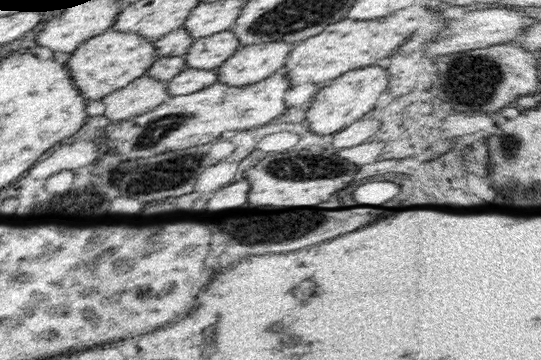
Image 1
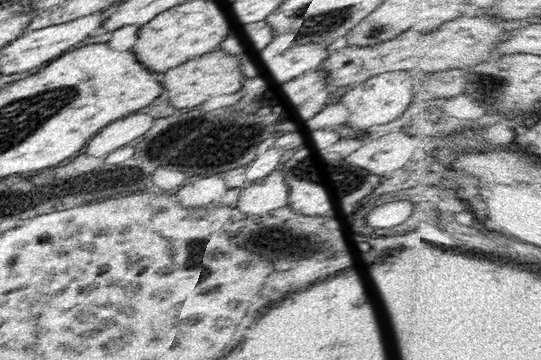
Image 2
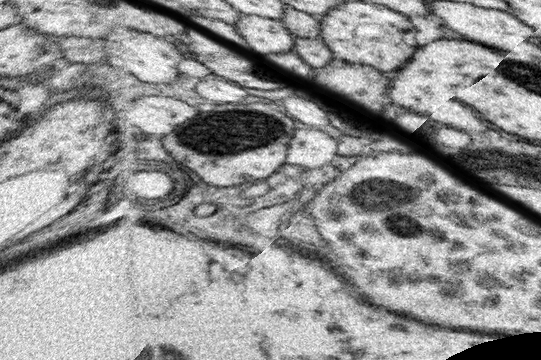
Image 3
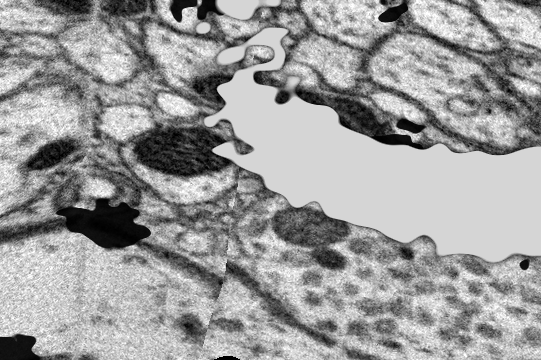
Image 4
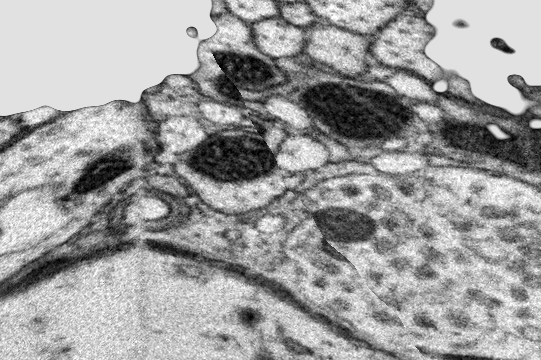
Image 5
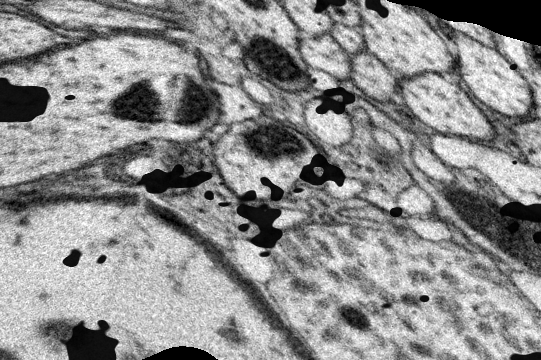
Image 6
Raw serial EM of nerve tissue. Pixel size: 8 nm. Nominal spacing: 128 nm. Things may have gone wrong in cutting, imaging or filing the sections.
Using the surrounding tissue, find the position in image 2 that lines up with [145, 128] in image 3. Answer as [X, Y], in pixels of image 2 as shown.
[403, 162]

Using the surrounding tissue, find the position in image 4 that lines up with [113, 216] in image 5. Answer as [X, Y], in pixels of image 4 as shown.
[58, 194]

